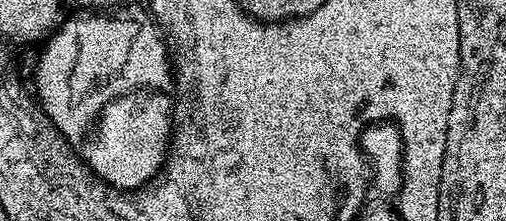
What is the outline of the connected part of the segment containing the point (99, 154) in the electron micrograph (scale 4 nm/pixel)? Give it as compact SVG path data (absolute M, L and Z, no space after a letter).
M139 90L114 99L103 108L82 146L82 158L113 189L135 190L162 169L174 124L173 101L156 90Z

